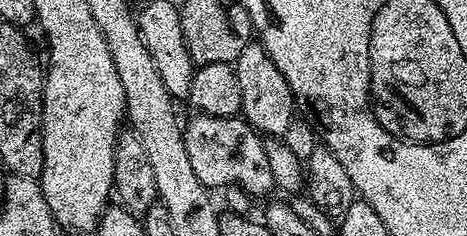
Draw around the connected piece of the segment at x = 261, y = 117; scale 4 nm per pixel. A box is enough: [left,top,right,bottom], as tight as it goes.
[232,42,296,138]

